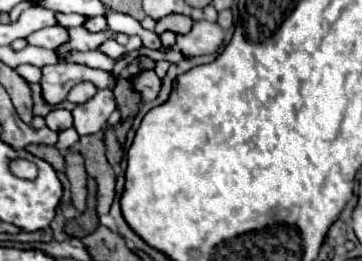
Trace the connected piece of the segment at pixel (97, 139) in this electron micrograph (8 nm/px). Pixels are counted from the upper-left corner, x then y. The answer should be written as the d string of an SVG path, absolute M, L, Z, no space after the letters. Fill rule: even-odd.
M103 132L79 138L79 152L85 158L85 170L97 182L97 212L107 214L115 196L115 172L105 158Z

